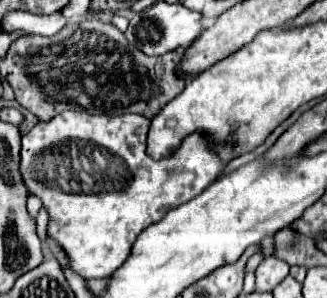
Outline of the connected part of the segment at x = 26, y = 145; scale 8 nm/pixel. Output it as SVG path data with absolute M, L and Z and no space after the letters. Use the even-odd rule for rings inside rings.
M68 110L54 116L48 122L38 122L28 134L22 136L20 150L20 174L28 194L42 200L48 212L48 236L60 244L68 258L68 268L82 278L108 278L130 254L130 246L136 236L150 224L160 222L170 208L176 208L196 198L210 186L224 168L218 156L210 150L202 134L188 136L182 146L164 160L152 160L146 154L148 120L138 114L88 114ZM66 140L84 140L106 148L116 160L110 162L110 180L102 192L64 192L60 188L46 186L34 176L34 162L38 154L66 144Z

